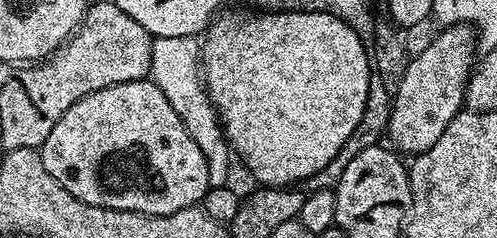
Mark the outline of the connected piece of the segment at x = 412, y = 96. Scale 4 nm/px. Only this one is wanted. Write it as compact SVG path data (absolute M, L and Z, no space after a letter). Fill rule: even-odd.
M452 24L439 31L443 32L437 33L435 40L429 41L420 52L418 49L412 55L401 78L401 86L397 86L397 94L390 105L392 108L391 117L387 120L387 132L391 135L390 143L403 154L418 154L429 150L429 146L433 146L433 142L437 142L437 138L445 134L445 126L449 126L449 122L453 122L453 118L458 116L464 107L463 95L467 89L467 80L471 77L473 65L477 60L477 33L470 24Z

